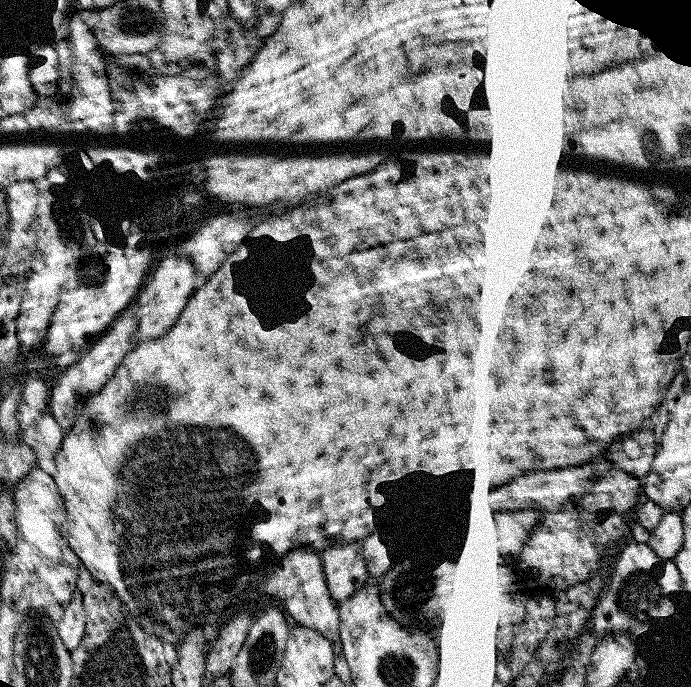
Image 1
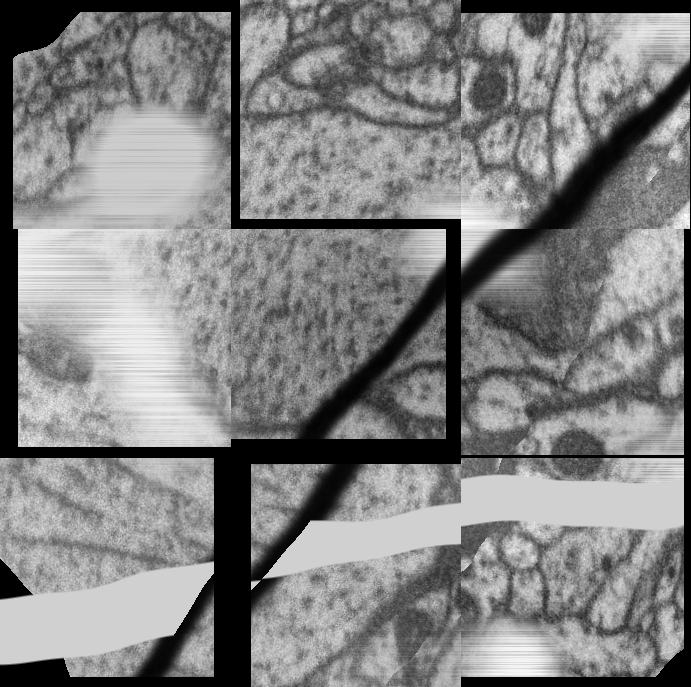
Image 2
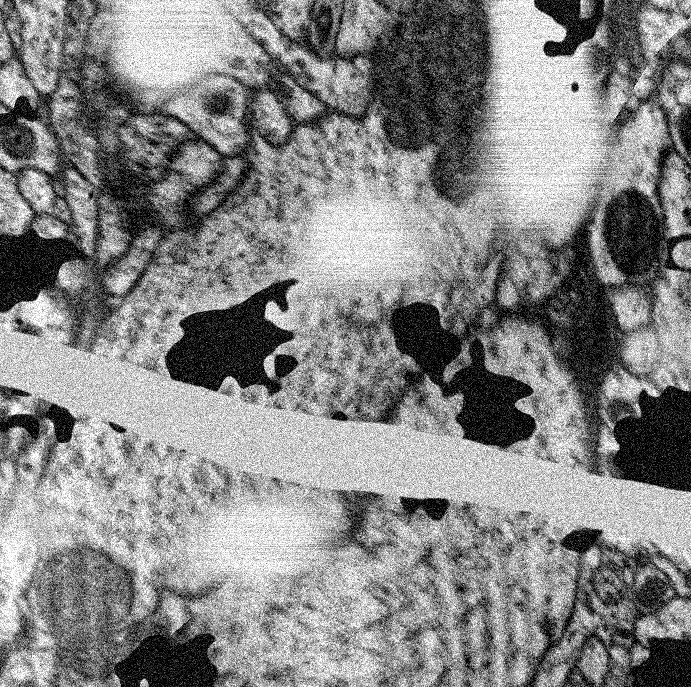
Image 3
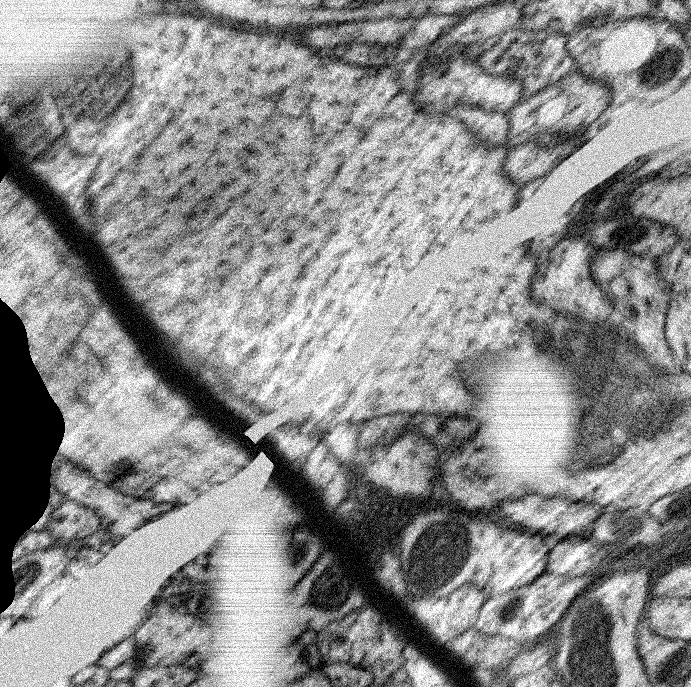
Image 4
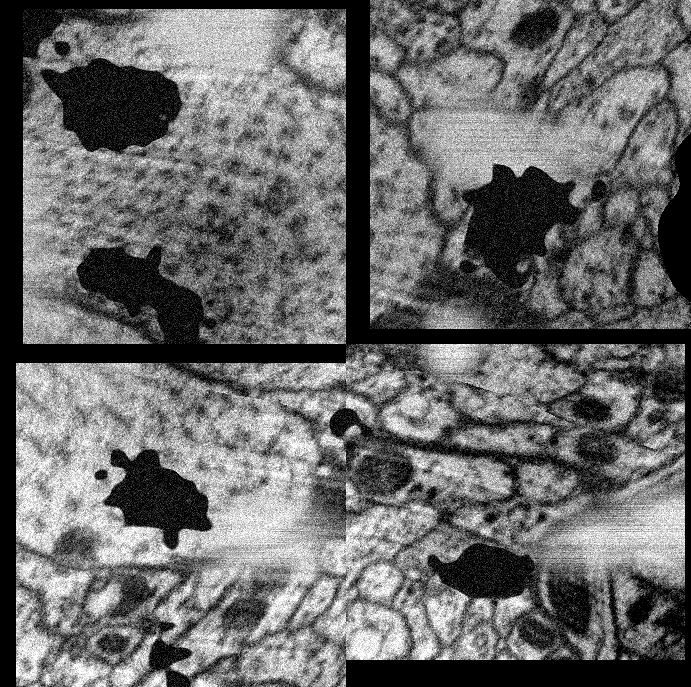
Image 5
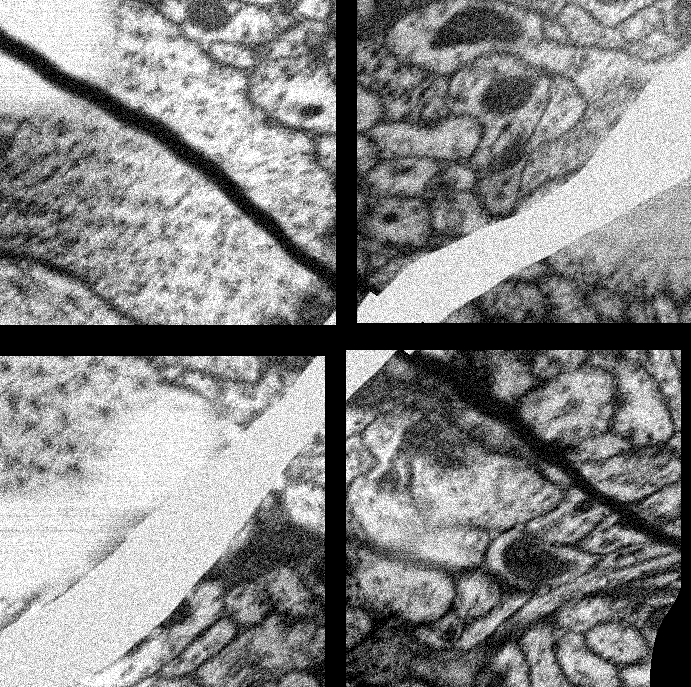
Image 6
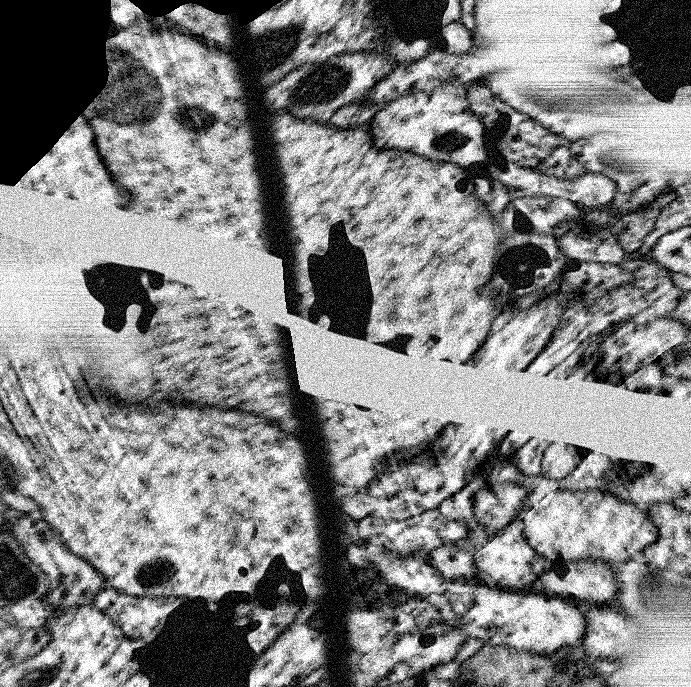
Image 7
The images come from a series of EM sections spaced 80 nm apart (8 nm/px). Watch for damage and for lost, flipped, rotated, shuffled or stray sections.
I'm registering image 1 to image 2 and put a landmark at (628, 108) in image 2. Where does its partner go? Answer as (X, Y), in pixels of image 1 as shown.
(271, 649)

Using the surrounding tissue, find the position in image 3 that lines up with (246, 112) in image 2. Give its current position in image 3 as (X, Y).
(113, 295)

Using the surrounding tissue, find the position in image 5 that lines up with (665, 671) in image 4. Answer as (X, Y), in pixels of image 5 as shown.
(628, 613)

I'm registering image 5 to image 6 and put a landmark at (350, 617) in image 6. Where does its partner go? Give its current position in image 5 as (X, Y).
(405, 512)

